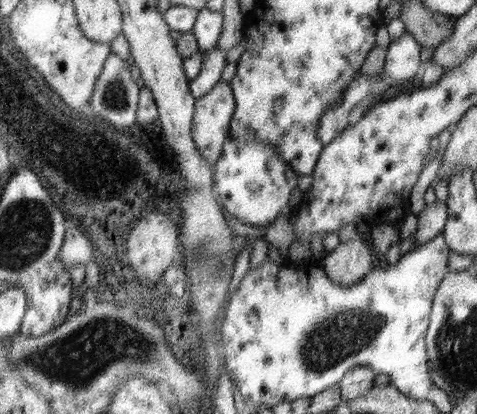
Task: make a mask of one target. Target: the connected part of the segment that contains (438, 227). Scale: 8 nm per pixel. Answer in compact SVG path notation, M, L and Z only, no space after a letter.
M438 199L433 205L426 205L417 214L418 223L416 232L412 235L416 243L421 244L433 240L436 236L443 234L448 214L448 204Z

